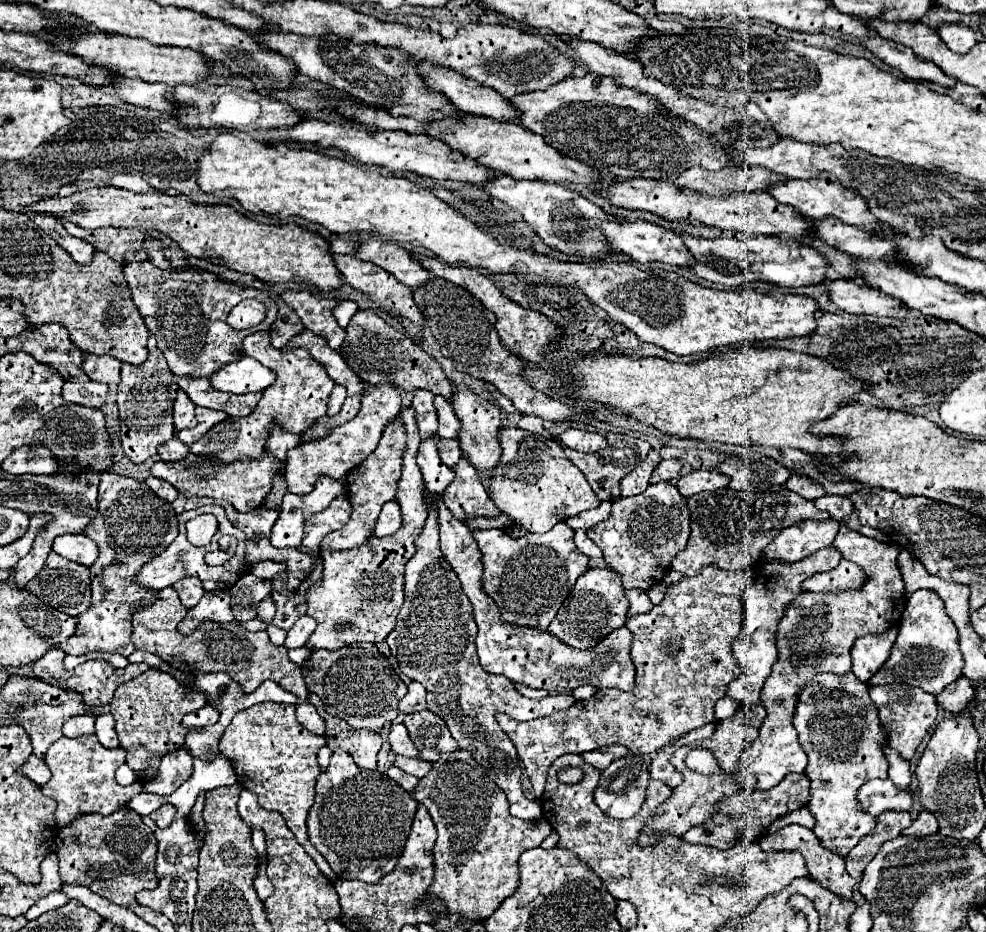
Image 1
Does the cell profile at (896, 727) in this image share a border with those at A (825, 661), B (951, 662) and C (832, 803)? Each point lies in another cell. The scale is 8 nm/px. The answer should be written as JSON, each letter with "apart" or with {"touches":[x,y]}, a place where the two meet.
{"A":"apart","B":{"touches":[906,683]},"C":{"touches":[878,715]}}

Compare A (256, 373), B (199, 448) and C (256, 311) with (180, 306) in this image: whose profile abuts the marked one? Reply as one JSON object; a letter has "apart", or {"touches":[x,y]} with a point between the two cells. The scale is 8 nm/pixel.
{"A":{"touches":[225,364]},"B":{"touches":[242,343]},"C":{"touches":[238,303]}}

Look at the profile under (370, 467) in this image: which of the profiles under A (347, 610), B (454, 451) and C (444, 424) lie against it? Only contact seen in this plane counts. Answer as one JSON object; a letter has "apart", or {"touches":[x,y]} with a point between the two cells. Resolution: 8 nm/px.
{"A":{"touches":[401,455]},"B":"apart","C":"apart"}

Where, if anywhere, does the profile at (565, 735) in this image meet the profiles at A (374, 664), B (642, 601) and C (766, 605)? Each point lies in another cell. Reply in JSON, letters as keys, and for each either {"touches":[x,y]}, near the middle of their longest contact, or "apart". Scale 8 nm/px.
{"A":"apart","B":{"touches":[642,612]},"C":{"touches":[740,629]}}

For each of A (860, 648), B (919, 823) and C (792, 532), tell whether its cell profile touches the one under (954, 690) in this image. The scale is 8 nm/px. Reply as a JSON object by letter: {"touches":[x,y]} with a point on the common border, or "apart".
{"A":"apart","B":"apart","C":"apart"}

